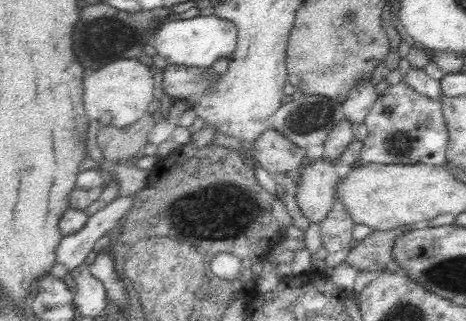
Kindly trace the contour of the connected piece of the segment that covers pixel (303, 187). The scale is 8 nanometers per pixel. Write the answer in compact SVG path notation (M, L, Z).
M322 156L302 167L295 198L311 221L321 221L337 198L342 171L336 163Z

